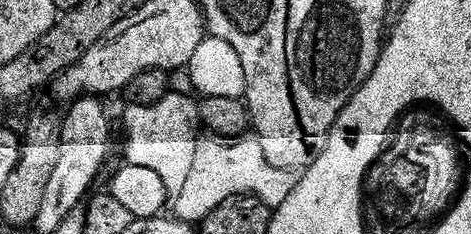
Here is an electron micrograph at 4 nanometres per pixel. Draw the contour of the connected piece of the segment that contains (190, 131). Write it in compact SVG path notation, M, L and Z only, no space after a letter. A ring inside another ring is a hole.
M172 92L166 100L155 105L132 104L124 114L126 126L126 156L129 165L152 168L164 182L169 201L180 198L185 181L196 160L196 148L201 129L201 107L184 94Z

